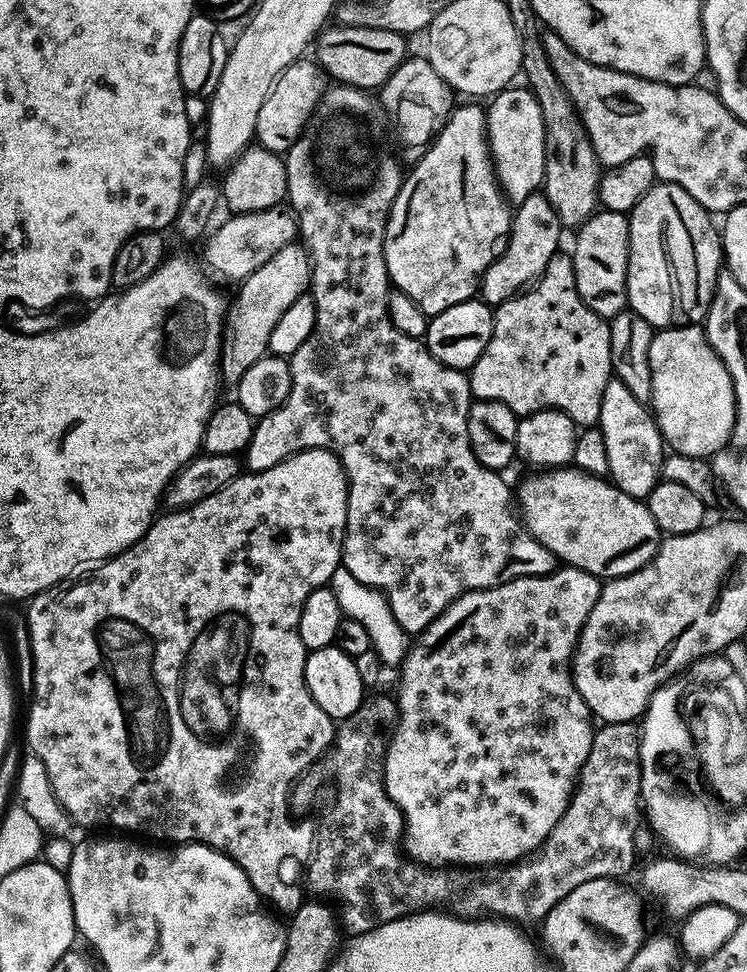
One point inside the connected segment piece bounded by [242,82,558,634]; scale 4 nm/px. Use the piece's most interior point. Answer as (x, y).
(426, 521)

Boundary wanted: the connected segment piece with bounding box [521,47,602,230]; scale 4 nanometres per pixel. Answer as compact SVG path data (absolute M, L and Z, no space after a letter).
M528 48L528 60L521 60L522 76L528 80L527 87L538 98L542 106L542 118L546 126L546 170L542 191L544 197L554 206L561 225L575 230L595 215L600 204L602 165L594 154L594 146L586 134L584 124L570 102L562 82L548 65L548 59L541 48Z

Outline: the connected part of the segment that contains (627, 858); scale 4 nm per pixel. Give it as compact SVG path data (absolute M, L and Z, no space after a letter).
M601 723L599 727L592 733L592 745L590 746L590 754L586 754L586 762L580 771L580 777L576 779L576 790L572 794L572 800L566 806L566 810L562 814L562 818L558 818L558 822L554 826L554 830L550 830L550 834L546 838L546 842L537 852L530 856L525 856L523 860L517 860L515 864L507 866L496 866L491 869L489 876L484 876L481 880L476 880L460 892L460 901L454 908L455 915L465 918L484 918L491 914L493 917L515 922L520 926L529 926L528 924L539 925L546 914L550 914L550 910L554 910L554 906L558 906L558 902L562 902L562 898L566 898L566 894L570 894L570 890L574 890L578 886L582 886L582 882L590 882L594 878L624 878L624 875L633 868L637 863L636 860L636 823L641 823L642 805L640 802L640 729L635 723L630 724L605 724Z

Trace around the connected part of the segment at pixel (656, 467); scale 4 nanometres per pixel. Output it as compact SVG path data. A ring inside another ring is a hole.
M613 378L608 381L606 390L602 394L602 410L600 411L598 427L600 429L600 433L602 434L602 438L606 438L606 460L608 462L608 476L610 477L612 483L615 484L616 487L621 488L626 494L630 494L631 496L637 498L648 497L654 490L654 486L656 484L659 484L662 479L660 474L660 467L664 465L664 457L666 455L665 442L662 437L660 437L660 431L658 430L658 426L656 425L656 418L652 415L649 405L643 400L634 398L634 394L632 393L632 391L627 386L625 386L624 383L621 382L621 380Z

